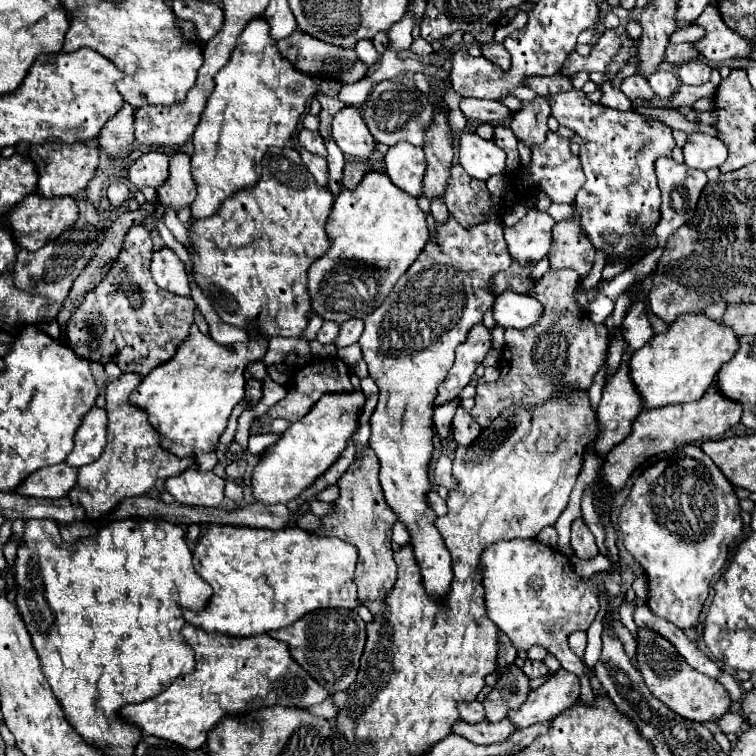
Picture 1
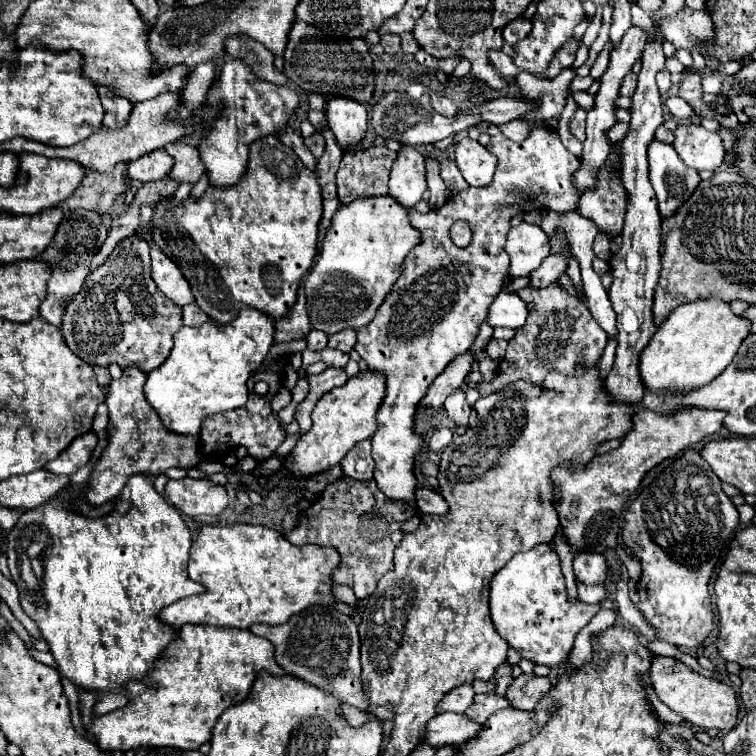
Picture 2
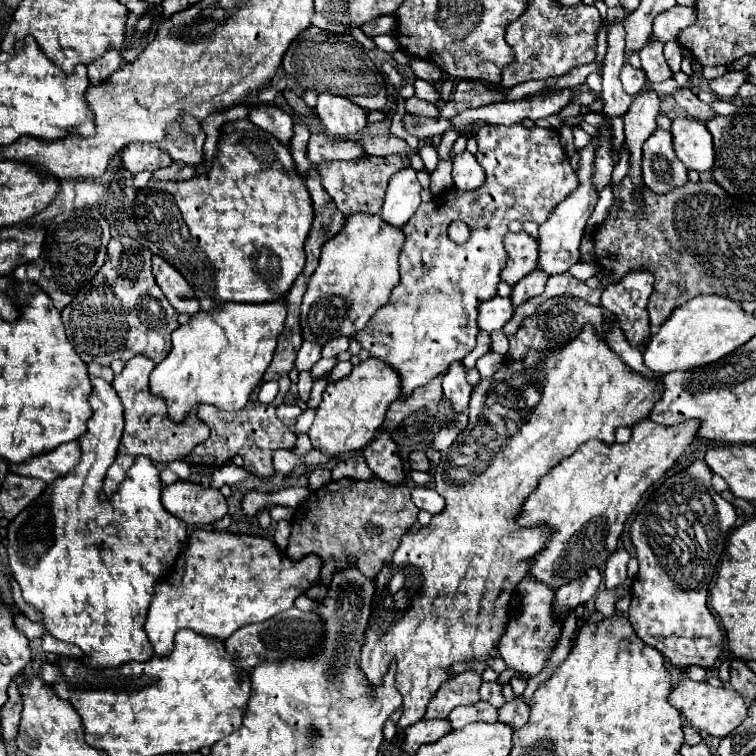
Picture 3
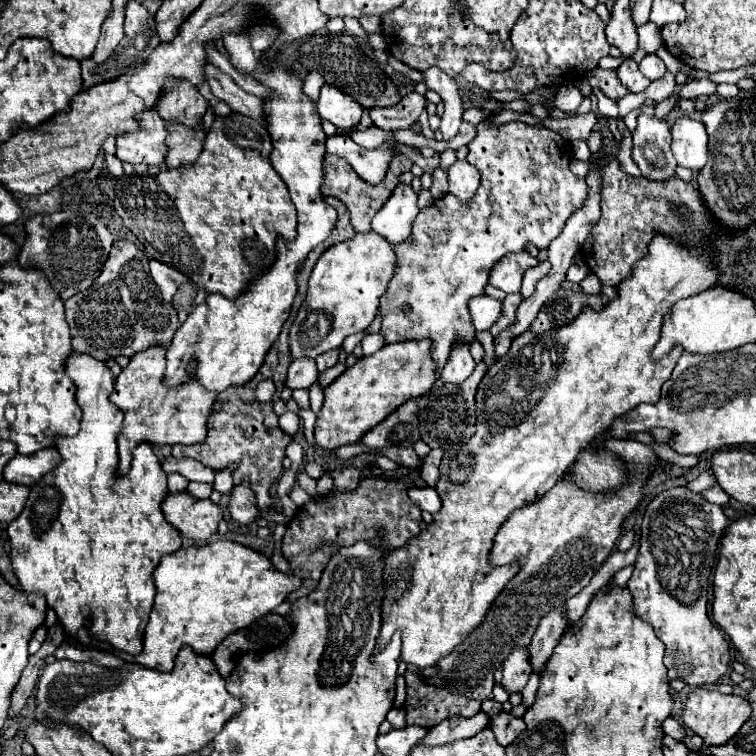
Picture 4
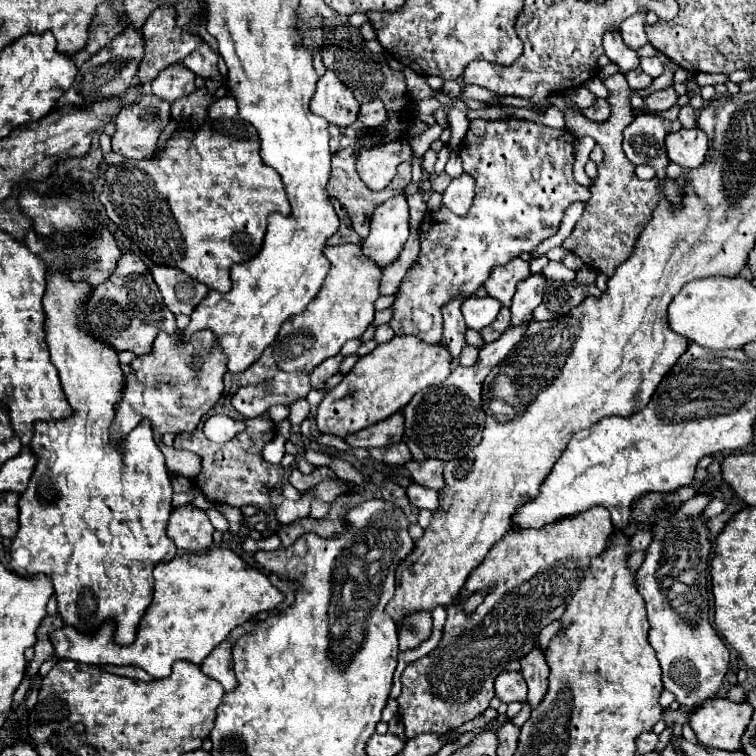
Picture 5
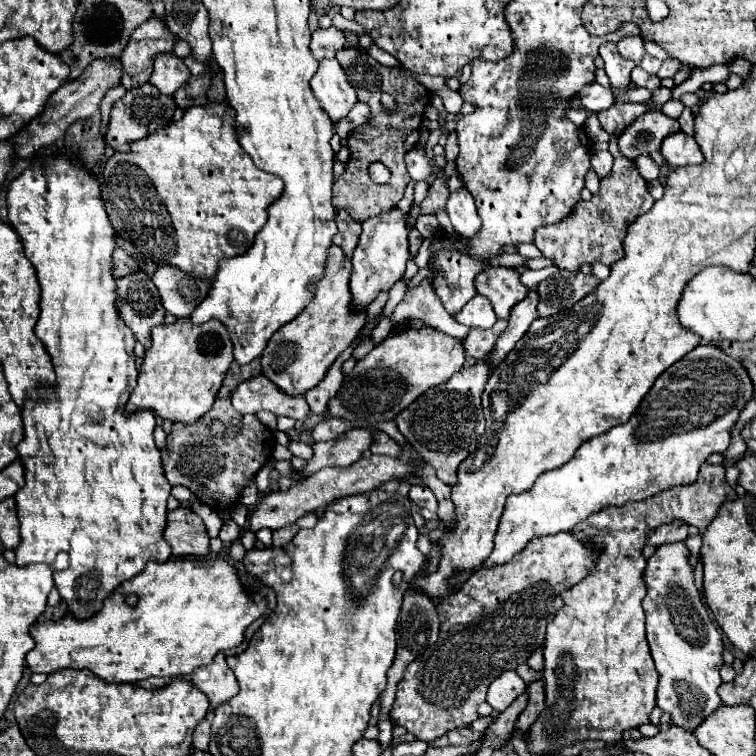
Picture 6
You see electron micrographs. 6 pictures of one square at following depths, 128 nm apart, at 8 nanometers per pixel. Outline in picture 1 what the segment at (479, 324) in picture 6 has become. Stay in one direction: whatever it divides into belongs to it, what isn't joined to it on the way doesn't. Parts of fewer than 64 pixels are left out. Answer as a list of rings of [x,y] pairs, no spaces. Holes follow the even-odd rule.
[[[504,292],[496,298],[494,318],[502,328],[524,330],[536,324],[544,316],[544,306],[532,296],[520,296],[518,292]]]

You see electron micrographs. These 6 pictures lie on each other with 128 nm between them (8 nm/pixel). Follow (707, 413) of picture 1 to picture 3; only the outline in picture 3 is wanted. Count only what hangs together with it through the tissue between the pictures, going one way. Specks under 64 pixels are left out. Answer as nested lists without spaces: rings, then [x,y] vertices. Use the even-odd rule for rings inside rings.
[[[646,418],[632,428],[632,438],[626,444],[602,444],[600,440],[590,440],[554,466],[528,496],[518,520],[520,526],[548,524],[552,528],[546,550],[536,556],[532,576],[552,584],[552,588],[560,588],[592,566],[604,568],[604,562],[618,550],[624,522],[646,488],[674,466],[684,450],[696,440],[698,428],[698,420],[662,426]]]

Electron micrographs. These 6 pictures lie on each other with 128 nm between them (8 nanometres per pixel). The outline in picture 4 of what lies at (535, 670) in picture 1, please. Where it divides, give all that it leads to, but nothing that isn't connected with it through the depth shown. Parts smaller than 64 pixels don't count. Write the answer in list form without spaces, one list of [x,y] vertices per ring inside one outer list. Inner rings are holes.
[[[502,710],[500,714],[492,716],[490,728],[496,732],[496,738],[500,740],[500,744],[508,746],[508,744],[526,728],[526,724],[524,724],[522,718],[516,718],[516,716],[512,716],[510,712],[504,712],[504,710]]]

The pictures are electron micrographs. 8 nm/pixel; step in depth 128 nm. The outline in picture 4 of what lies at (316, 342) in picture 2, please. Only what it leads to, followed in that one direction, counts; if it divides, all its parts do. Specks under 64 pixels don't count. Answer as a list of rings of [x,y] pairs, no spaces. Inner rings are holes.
[[[296,358],[292,360],[288,368],[288,380],[286,386],[294,388],[310,388],[318,378],[318,368],[316,362],[310,358]]]

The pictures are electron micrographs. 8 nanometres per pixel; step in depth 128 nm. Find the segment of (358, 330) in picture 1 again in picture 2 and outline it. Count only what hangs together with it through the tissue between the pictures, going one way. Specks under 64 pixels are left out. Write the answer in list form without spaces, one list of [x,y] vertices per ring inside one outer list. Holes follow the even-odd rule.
[[[344,328],[344,330],[336,332],[334,336],[330,336],[330,340],[328,340],[330,348],[338,348],[346,354],[354,348],[354,344],[356,344],[356,330],[354,328]]]

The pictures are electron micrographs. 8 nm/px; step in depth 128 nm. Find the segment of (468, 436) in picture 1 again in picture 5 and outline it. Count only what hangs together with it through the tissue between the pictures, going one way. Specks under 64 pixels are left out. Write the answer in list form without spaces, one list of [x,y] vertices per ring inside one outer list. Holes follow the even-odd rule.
[[[452,300],[452,304],[444,306],[444,346],[448,348],[448,352],[452,354],[454,360],[460,358],[466,340],[464,340],[464,332],[466,332],[466,324],[460,312],[460,304],[462,300]]]

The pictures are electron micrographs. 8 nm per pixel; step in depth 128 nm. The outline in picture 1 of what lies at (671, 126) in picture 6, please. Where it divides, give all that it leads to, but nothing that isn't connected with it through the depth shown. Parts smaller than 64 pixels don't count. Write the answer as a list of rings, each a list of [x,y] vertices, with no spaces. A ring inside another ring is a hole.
[[[662,158],[662,160],[656,160],[656,176],[658,176],[658,186],[662,190],[662,206],[660,206],[660,212],[662,212],[662,218],[660,218],[660,224],[656,226],[656,248],[648,252],[648,256],[644,256],[638,264],[634,264],[630,268],[630,274],[632,274],[632,284],[636,280],[644,280],[650,272],[654,272],[656,264],[658,264],[658,258],[662,256],[664,248],[666,248],[666,240],[668,236],[672,236],[676,232],[676,228],[688,224],[692,220],[692,216],[696,214],[696,204],[700,200],[700,194],[708,182],[706,174],[702,170],[692,170],[688,168],[686,164],[678,164],[674,162],[672,158]]]

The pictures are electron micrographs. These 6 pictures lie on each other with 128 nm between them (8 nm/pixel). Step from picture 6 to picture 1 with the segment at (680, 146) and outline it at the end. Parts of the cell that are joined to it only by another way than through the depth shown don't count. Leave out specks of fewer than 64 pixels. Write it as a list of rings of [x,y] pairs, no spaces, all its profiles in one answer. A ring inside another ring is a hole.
[[[688,134],[688,140],[684,144],[684,162],[690,168],[708,170],[718,168],[726,162],[728,150],[716,136],[708,134]]]

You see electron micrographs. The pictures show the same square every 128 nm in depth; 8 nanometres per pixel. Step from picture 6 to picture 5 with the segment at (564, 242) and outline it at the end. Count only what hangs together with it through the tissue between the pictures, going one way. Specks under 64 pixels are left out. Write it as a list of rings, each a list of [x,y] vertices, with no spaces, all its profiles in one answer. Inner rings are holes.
[[[620,72],[604,78],[602,82],[610,92],[606,98],[612,108],[612,116],[608,118],[608,122],[598,124],[598,122],[586,120],[580,112],[568,108],[562,94],[550,96],[548,104],[556,106],[558,110],[564,112],[566,128],[574,136],[592,136],[604,150],[604,160],[598,164],[598,176],[592,178],[592,184],[590,184],[592,198],[586,202],[582,218],[578,220],[574,232],[564,240],[562,246],[568,248],[570,252],[574,252],[576,256],[580,256],[590,268],[602,270],[610,278],[614,274],[614,270],[622,262],[626,262],[630,258],[630,254],[634,252],[636,238],[644,230],[644,224],[648,224],[648,220],[652,220],[652,210],[658,206],[658,202],[668,200],[674,208],[680,208],[682,206],[680,200],[682,200],[684,192],[682,192],[682,186],[678,184],[678,180],[664,178],[662,188],[660,188],[658,178],[640,180],[634,174],[634,166],[630,164],[630,160],[624,156],[624,150],[622,150],[622,130],[632,122],[630,94],[634,90],[628,88],[626,78]]]

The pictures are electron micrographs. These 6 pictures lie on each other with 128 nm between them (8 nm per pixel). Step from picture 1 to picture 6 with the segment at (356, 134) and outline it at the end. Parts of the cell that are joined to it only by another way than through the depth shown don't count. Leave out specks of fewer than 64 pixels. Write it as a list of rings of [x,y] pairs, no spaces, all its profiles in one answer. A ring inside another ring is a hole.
[[[322,60],[318,72],[310,80],[312,94],[332,122],[348,116],[356,104],[356,92],[336,60]]]

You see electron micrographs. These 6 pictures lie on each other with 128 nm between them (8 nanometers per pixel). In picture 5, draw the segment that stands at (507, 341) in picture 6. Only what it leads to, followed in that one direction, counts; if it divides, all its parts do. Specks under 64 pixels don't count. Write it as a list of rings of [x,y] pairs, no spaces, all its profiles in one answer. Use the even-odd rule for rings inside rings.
[[[536,274],[528,276],[518,284],[514,300],[510,304],[512,310],[512,324],[530,322],[534,308],[540,304],[542,298],[536,298]]]

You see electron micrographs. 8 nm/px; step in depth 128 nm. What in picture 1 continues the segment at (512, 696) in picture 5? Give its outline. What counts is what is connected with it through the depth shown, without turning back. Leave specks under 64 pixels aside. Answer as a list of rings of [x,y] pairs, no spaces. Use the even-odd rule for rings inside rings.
[[[520,538],[484,548],[480,556],[480,574],[486,590],[488,618],[508,634],[516,648],[528,650],[532,644],[540,644],[560,660],[564,670],[576,676],[588,676],[590,670],[568,648],[568,634],[586,630],[594,622],[600,610],[600,592],[604,590],[602,580],[578,576],[566,554],[536,544],[536,540]]]

